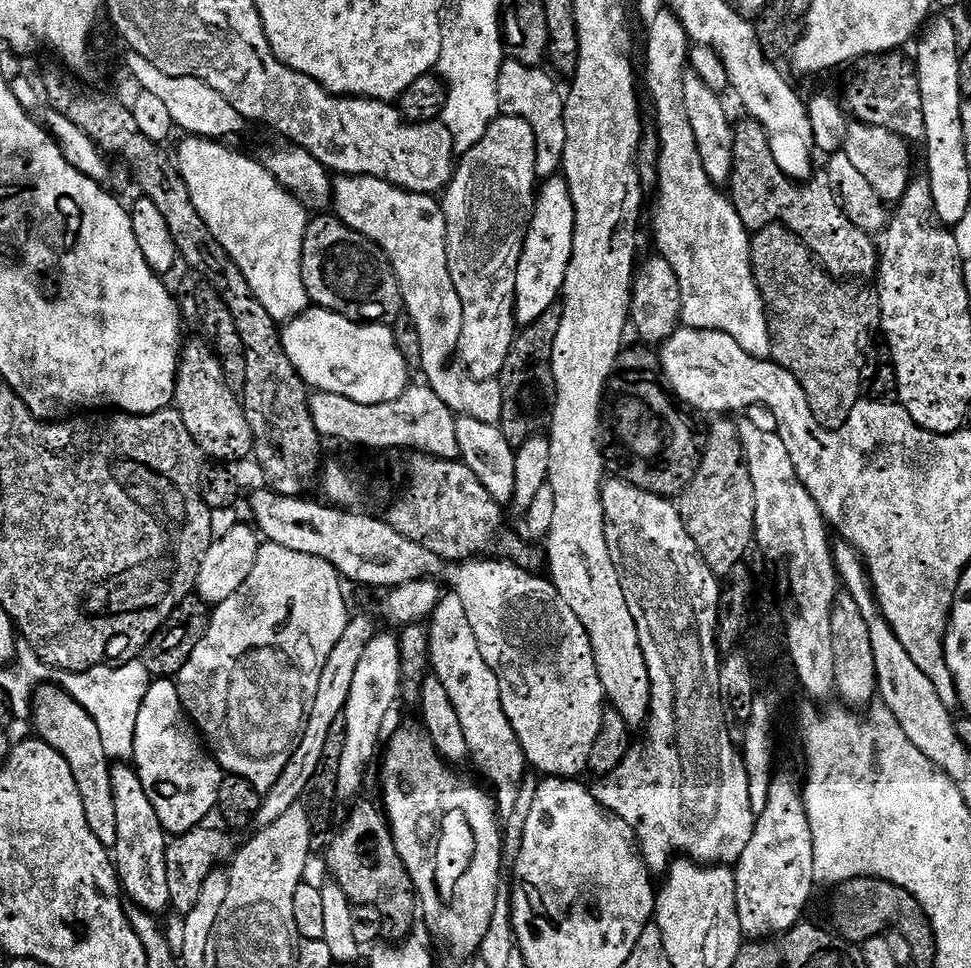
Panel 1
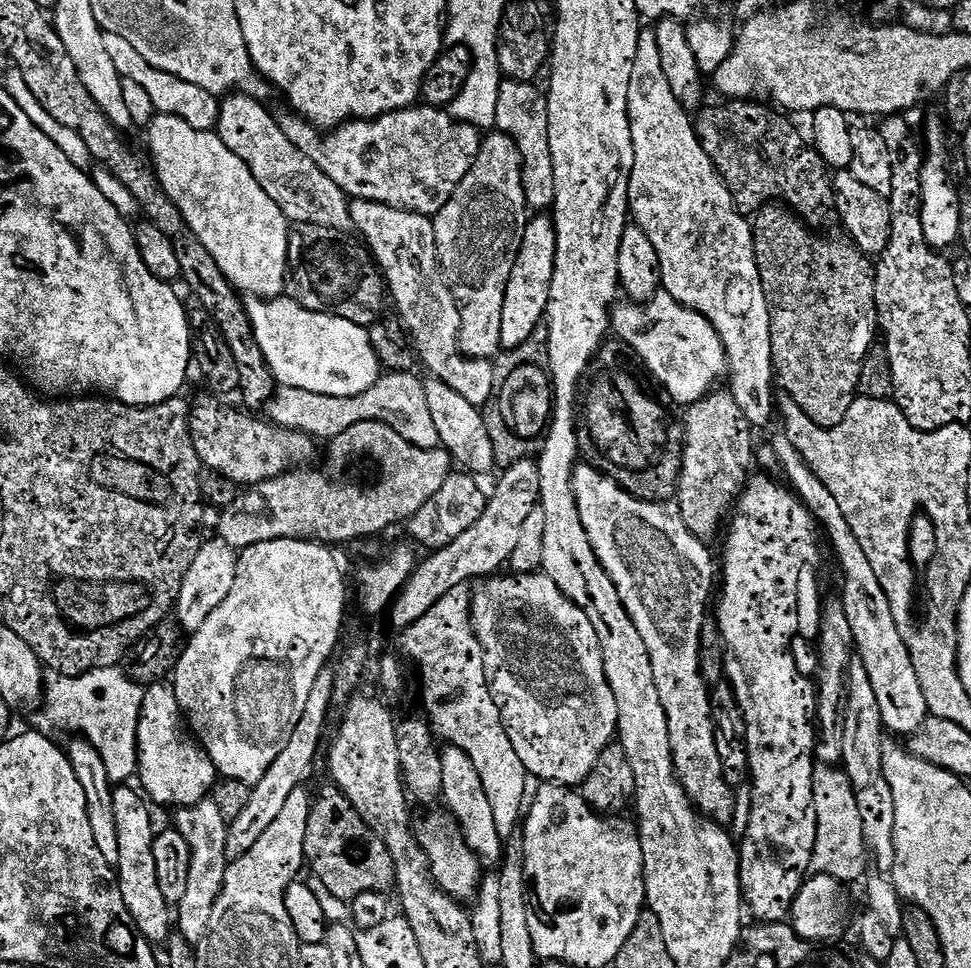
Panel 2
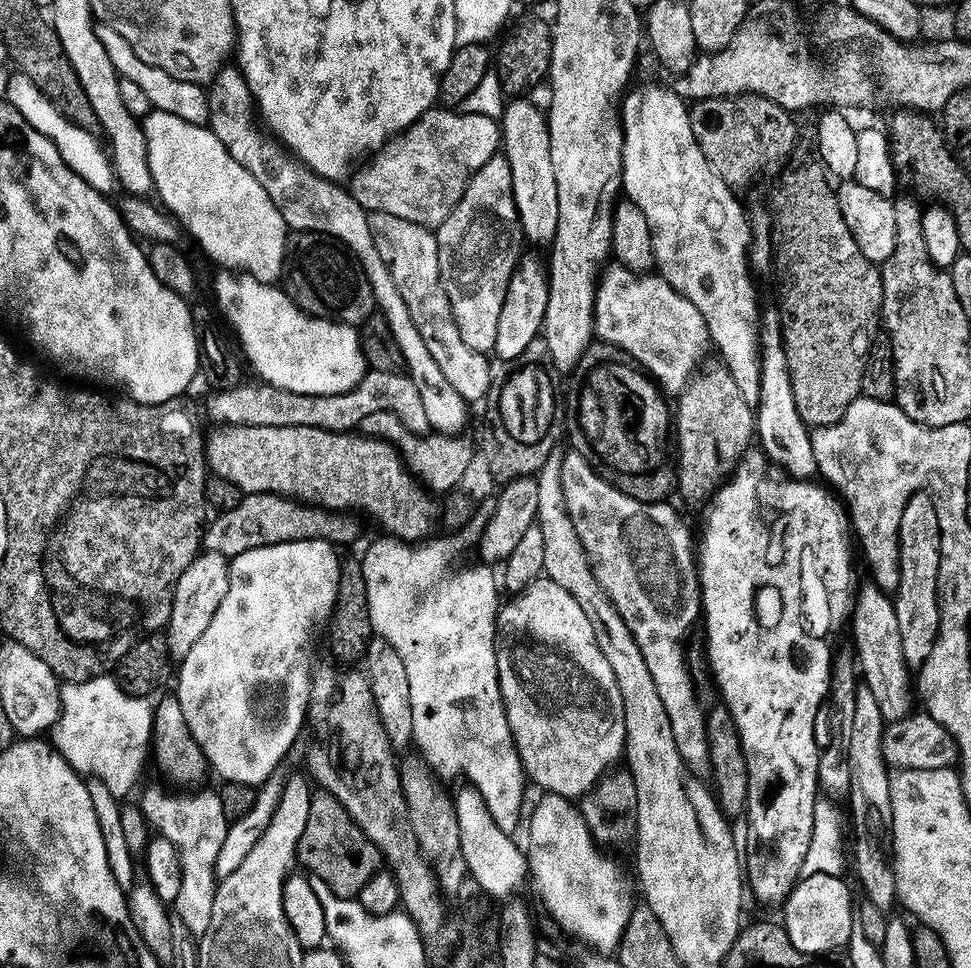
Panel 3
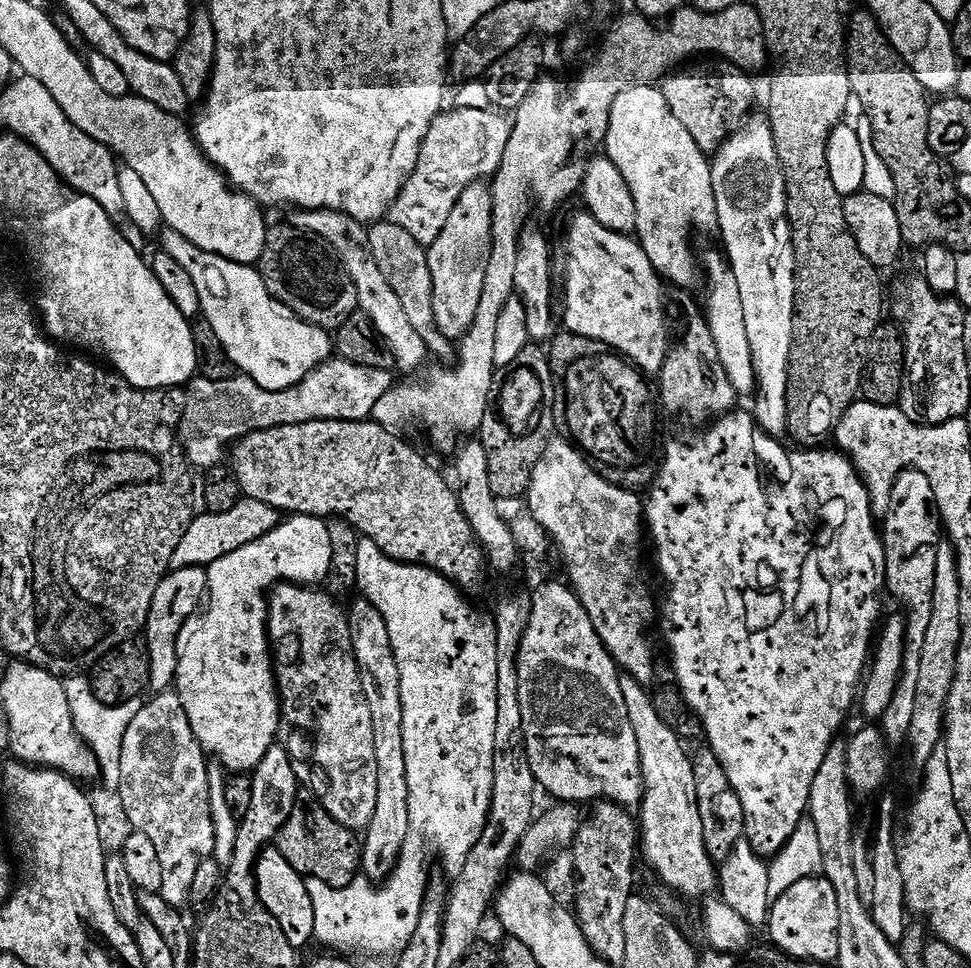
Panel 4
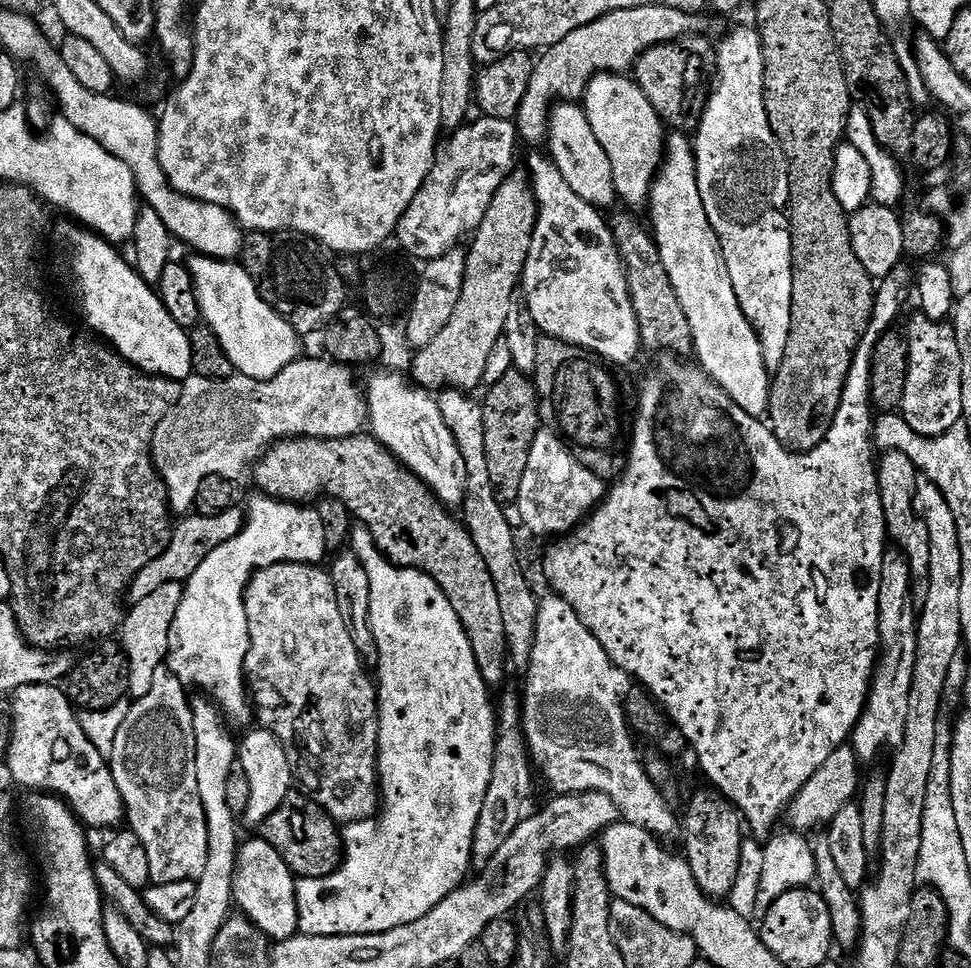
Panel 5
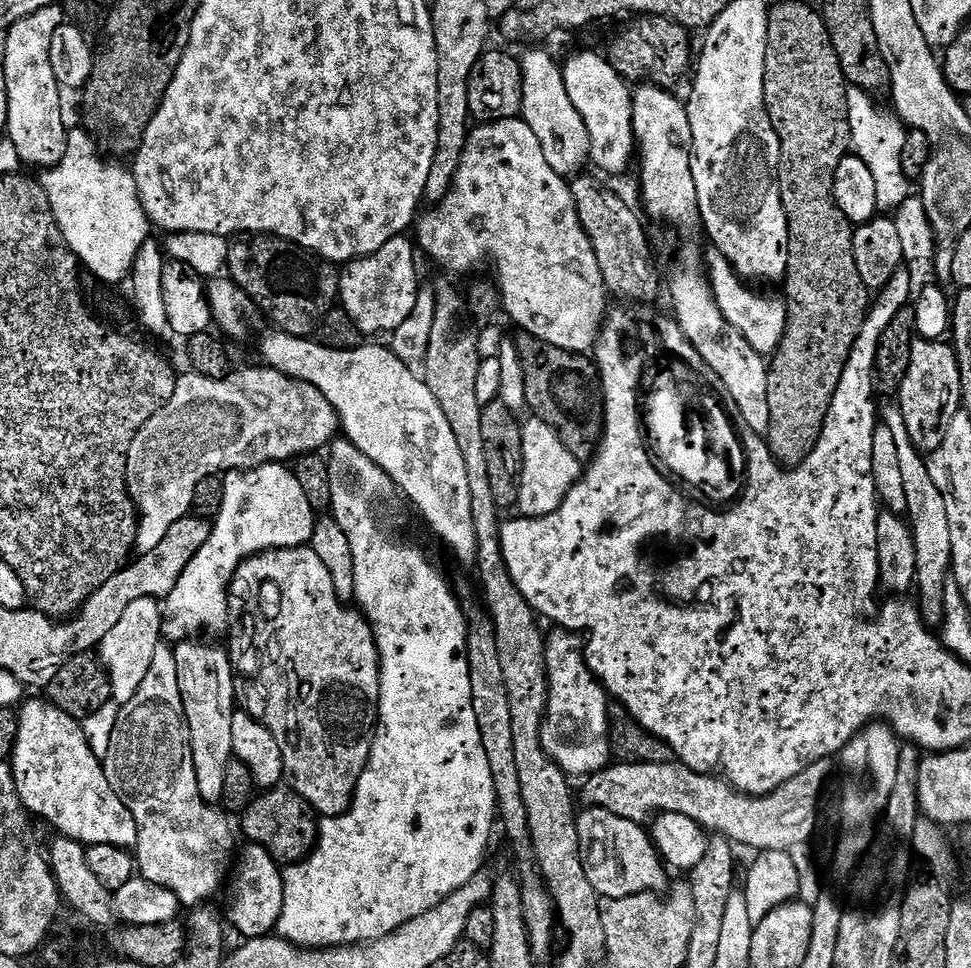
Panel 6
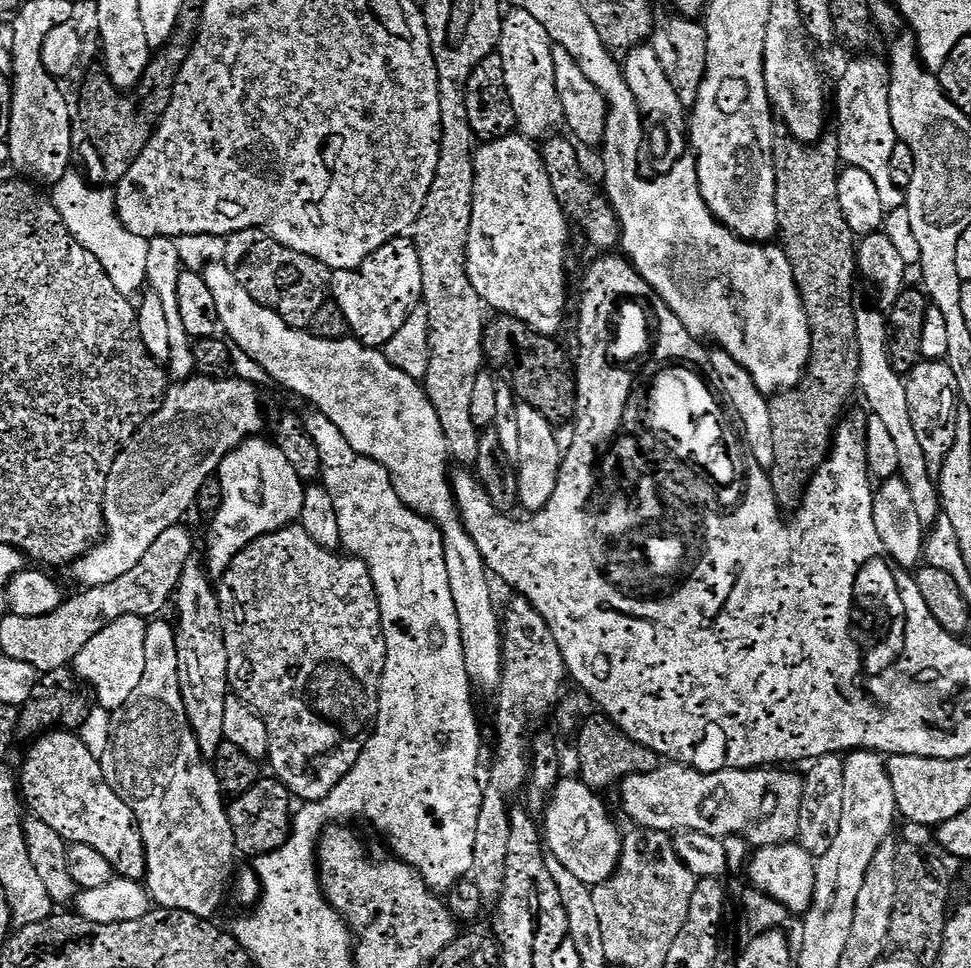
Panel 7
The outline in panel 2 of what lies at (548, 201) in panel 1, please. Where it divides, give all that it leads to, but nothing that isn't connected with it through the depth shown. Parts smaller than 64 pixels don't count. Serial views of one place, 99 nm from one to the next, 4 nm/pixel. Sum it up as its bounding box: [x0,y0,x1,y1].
[501,214,556,350]

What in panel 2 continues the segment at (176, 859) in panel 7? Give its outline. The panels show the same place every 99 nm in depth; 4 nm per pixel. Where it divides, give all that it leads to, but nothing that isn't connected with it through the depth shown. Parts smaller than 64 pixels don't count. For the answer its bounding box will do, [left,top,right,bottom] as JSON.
[175,798,230,946]

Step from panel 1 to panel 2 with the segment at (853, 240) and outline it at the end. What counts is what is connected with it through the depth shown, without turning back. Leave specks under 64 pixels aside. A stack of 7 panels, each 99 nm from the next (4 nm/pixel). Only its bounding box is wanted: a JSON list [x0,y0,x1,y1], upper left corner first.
[694,98,838,230]

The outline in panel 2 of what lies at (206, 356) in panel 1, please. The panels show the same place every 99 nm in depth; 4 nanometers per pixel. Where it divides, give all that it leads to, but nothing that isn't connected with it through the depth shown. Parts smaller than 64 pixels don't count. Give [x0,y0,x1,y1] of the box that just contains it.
[190,398,317,486]

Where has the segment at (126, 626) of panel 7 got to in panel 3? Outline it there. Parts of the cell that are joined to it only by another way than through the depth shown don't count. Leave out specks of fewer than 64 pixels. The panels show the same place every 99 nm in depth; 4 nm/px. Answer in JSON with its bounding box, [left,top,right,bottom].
[166,552,230,662]

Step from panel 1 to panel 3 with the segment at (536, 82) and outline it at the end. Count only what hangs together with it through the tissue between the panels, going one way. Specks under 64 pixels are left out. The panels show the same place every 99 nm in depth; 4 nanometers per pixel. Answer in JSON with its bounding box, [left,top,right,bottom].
[502,98,558,245]

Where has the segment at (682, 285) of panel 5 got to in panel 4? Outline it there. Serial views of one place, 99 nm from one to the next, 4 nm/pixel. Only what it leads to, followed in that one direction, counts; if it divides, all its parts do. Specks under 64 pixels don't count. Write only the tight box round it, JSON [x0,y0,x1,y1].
[702,251,756,394]

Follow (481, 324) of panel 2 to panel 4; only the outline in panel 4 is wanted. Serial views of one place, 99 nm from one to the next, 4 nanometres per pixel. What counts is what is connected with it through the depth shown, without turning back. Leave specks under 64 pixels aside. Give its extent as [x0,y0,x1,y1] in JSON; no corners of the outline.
[427,183,492,341]

